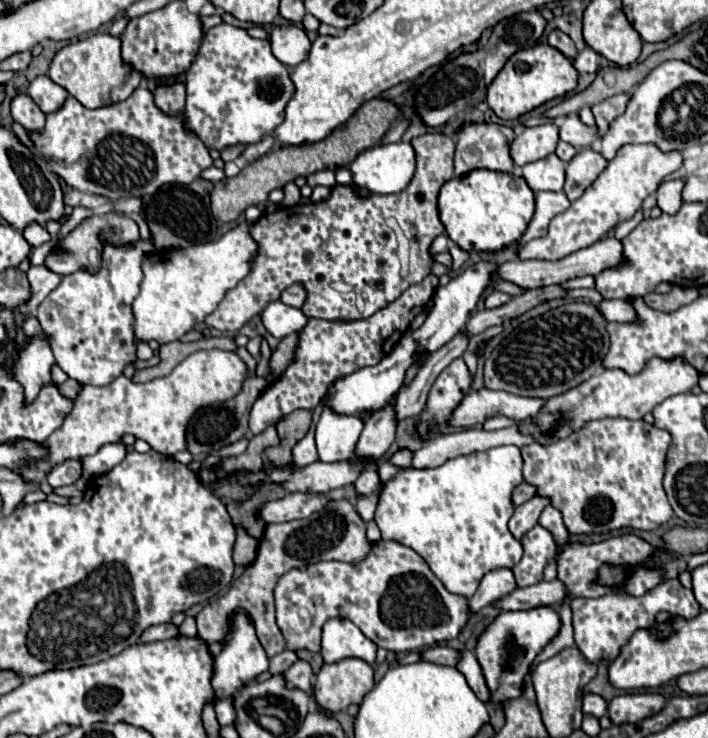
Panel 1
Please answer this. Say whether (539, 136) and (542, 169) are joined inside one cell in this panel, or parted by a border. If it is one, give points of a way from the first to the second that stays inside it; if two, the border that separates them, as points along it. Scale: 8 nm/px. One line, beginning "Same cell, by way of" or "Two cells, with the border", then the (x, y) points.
Two cells, with the border (520, 171), (527, 164), (537, 162), (537, 160), (555, 153)

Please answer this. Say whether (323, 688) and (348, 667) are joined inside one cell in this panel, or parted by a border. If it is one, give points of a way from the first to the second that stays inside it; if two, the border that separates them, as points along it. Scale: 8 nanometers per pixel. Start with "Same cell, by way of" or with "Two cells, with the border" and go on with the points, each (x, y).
Same cell, by way of (345, 685)

